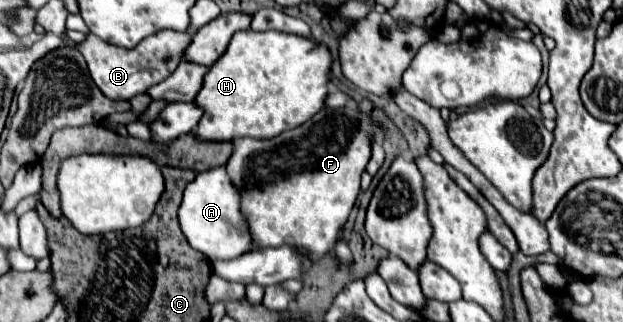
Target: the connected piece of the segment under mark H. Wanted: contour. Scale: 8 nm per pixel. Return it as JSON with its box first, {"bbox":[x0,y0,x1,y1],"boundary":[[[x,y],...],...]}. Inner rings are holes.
{"bbox":[195,31,331,139],"boundary":[[[237,31],[227,47],[227,51],[209,67],[203,87],[197,93],[195,101],[203,111],[201,123],[197,125],[197,135],[201,139],[237,139],[237,137],[253,137],[253,139],[269,139],[277,137],[287,129],[293,129],[305,121],[309,121],[321,107],[327,97],[327,81],[331,69],[331,53],[325,45],[319,45],[311,39],[279,33],[279,31]]]}

